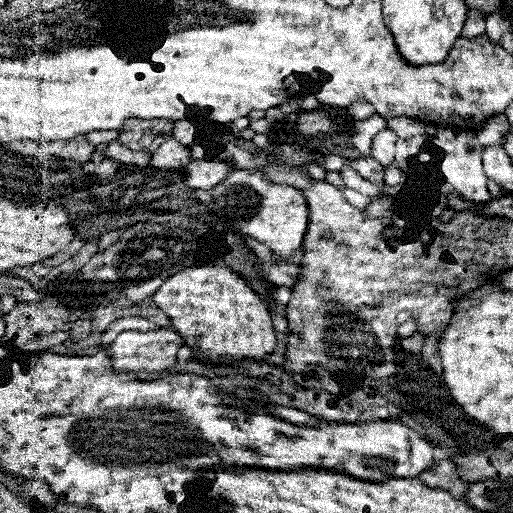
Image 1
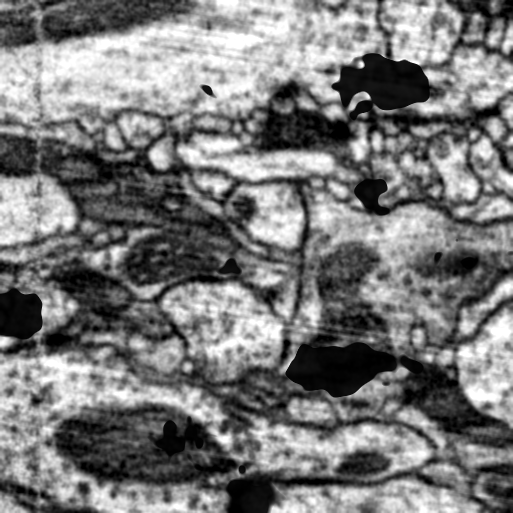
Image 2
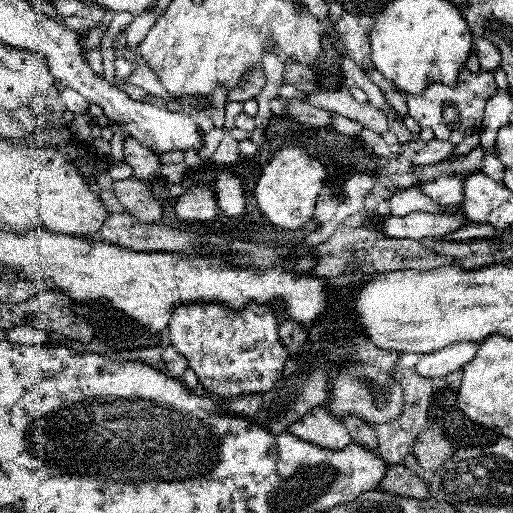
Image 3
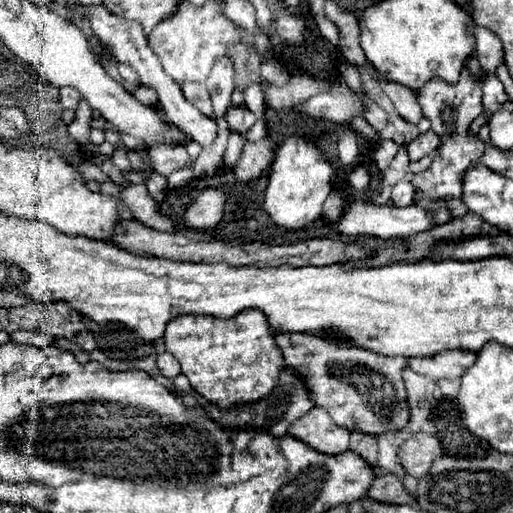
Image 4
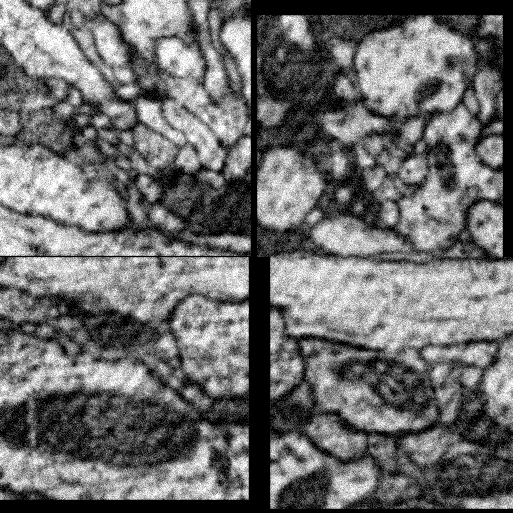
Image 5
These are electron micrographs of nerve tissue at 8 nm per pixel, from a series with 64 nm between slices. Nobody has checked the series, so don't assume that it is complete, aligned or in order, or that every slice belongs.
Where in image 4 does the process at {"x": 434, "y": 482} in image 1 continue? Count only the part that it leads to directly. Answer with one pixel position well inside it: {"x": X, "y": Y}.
{"x": 388, "y": 490}

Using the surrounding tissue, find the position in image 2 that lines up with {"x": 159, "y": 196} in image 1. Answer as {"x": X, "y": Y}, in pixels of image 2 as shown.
{"x": 162, "y": 197}

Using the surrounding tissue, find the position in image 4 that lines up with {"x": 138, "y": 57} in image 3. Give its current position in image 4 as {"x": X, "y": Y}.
{"x": 138, "y": 54}

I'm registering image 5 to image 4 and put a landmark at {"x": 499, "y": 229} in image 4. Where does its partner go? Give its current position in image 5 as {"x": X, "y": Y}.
{"x": 495, "y": 252}

